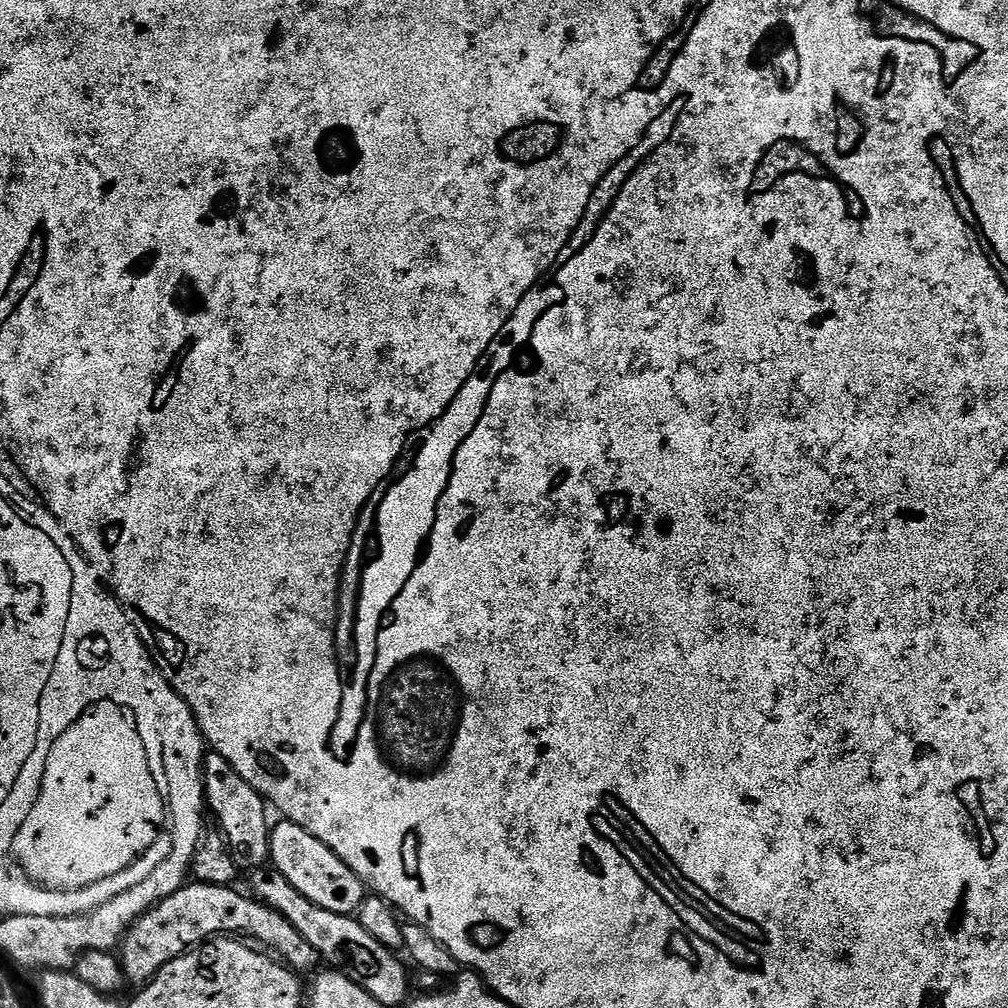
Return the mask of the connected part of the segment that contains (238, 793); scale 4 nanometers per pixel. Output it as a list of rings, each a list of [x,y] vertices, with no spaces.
[[[209,751],[204,757],[204,799],[210,812],[216,815],[219,831],[224,833],[225,840],[231,846],[241,869],[260,870],[269,863],[272,854],[272,838],[270,823],[268,824],[269,805],[263,796],[250,786],[214,751]]]

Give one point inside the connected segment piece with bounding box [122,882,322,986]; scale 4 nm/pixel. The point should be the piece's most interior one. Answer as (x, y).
(196, 913)

